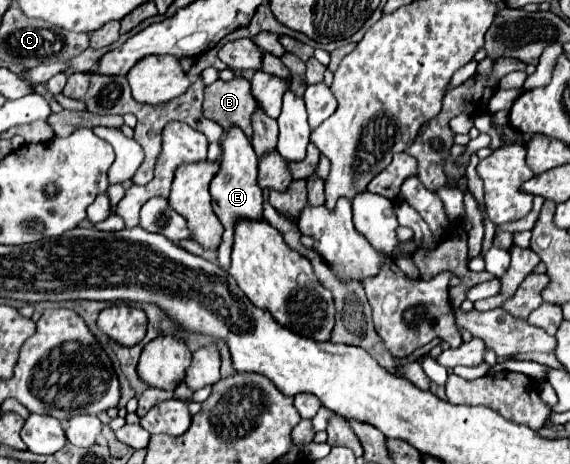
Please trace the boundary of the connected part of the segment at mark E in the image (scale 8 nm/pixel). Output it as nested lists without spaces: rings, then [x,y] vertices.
[[[232,128],[224,134],[222,140],[222,160],[220,160],[220,172],[214,176],[212,184],[210,184],[210,194],[212,194],[212,202],[214,202],[214,212],[220,218],[222,226],[224,226],[224,234],[222,234],[222,242],[218,248],[218,262],[220,266],[226,264],[226,268],[230,266],[230,250],[232,250],[232,242],[234,242],[234,226],[238,220],[246,218],[246,220],[262,220],[262,204],[264,204],[264,196],[262,196],[262,188],[256,182],[258,176],[258,158],[252,150],[252,144],[248,138],[244,138],[244,134],[238,128]]]

